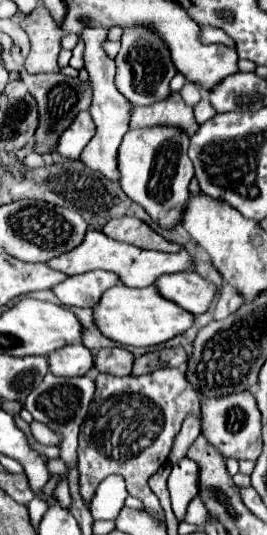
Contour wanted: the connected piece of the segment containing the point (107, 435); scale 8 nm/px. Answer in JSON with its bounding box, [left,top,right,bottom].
[79,368,201,518]

